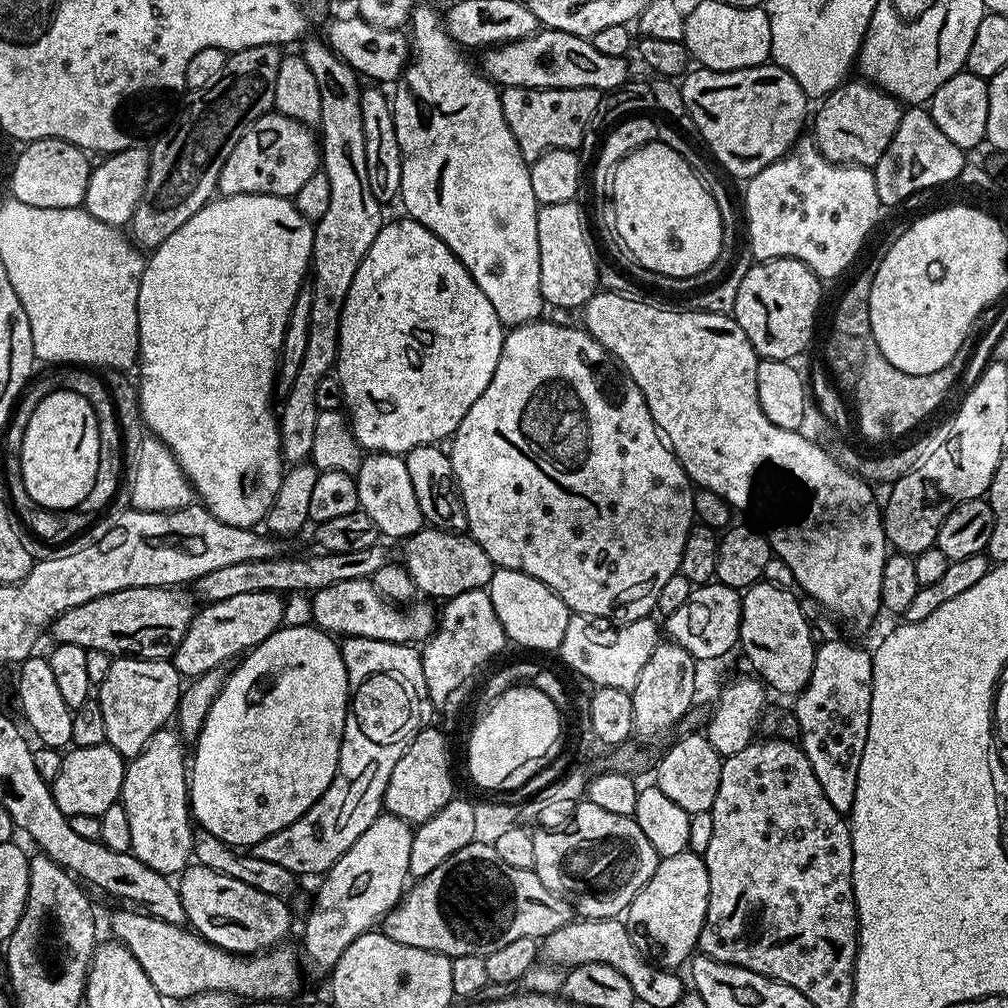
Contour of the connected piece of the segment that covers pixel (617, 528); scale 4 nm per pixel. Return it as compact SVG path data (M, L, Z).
M547 318L539 320L531 320L529 324L517 324L505 335L504 345L502 346L502 354L498 366L494 370L494 378L490 382L490 386L486 386L486 390L482 390L482 394L478 398L478 402L474 402L474 406L470 406L470 410L466 414L466 418L462 418L462 422L456 427L454 435L451 437L450 455L452 458L452 475L456 477L456 486L460 489L460 497L464 503L466 510L466 518L468 519L468 532L473 540L478 542L478 546L482 546L482 550L486 550L486 554L492 559L496 568L509 568L510 570L518 570L530 574L534 578L538 578L538 582L542 582L546 586L550 586L550 590L554 590L554 594L558 594L558 598L562 598L562 602L567 606L569 613L577 616L587 616L596 618L601 616L604 622L627 622L629 620L641 620L643 616L649 615L656 607L656 599L658 593L661 592L662 586L674 575L677 575L682 562L682 546L686 546L686 538L688 531L691 530L696 507L694 506L694 485L692 479L686 474L686 470L680 464L680 460L668 447L661 431L657 428L654 418L650 414L650 410L646 406L646 398L642 394L642 390L638 390L636 383L628 377L628 373L623 371L619 364L612 359L604 347L590 333L587 328L577 326L571 328L568 324L551 324Z

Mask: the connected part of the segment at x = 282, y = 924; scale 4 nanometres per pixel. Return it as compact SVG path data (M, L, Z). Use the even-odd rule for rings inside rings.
M193 863L179 873L178 887L182 910L186 910L186 921L191 931L214 946L227 952L235 952L238 956L250 956L277 947L283 941L280 939L292 928L292 912L284 905L287 903L281 897L262 894L262 890L254 890L254 886L246 886L246 882L238 882L238 878L230 878L218 870Z

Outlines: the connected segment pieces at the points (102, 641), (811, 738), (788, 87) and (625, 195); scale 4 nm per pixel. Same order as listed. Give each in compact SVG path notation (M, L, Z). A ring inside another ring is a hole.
M138 586L118 590L114 594L102 594L90 602L82 602L82 606L74 606L63 612L52 623L50 636L53 636L56 644L82 646L88 650L102 650L109 652L114 658L138 656L142 660L167 660L178 650L182 638L186 638L186 630L194 615L193 597L188 592L187 594L184 592L187 591L176 586L166 588Z
M828 640L817 647L810 682L806 682L794 700L798 743L814 770L814 778L818 778L818 786L822 786L826 798L830 798L834 810L845 814L851 813L854 792L858 790L858 766L862 766L862 754L866 750L866 738L870 730L871 697L872 652L848 640Z
M771 62L733 72L715 72L709 68L697 67L683 77L680 93L690 124L700 131L701 138L708 143L708 148L716 155L717 162L730 175L744 176L743 178L751 178L766 170L770 162L778 162L790 152L797 140L801 139L803 132L800 131L803 128L805 131L806 121L810 116L810 97L804 93L802 86L798 86L798 82L794 82L790 73Z
M661 142L642 146L620 162L620 172L616 172L618 238L646 270L690 278L702 274L718 258L726 222L698 173L685 153Z

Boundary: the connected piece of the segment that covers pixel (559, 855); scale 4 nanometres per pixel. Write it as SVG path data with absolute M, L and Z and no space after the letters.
M587 799L577 803L572 819L563 826L537 827L532 837L534 870L538 878L542 878L542 886L558 894L558 898L568 903L577 917L589 920L607 916L619 917L627 913L632 899L644 889L646 882L650 882L654 870L661 862L661 857L657 856L654 846L650 846L646 834L642 834L642 829L633 817L610 814L610 810L602 810L602 806L594 806L594 802Z

